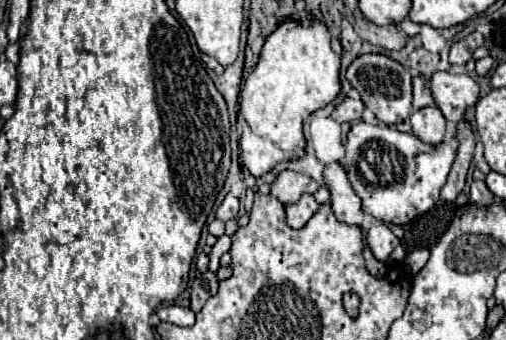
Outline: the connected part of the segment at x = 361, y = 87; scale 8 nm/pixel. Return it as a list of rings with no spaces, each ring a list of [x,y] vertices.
[[[371,53],[371,55],[361,55],[357,57],[349,69],[347,69],[347,79],[349,83],[361,93],[361,99],[365,107],[369,107],[375,117],[387,125],[395,125],[397,121],[403,121],[411,113],[411,77],[391,57]]]

